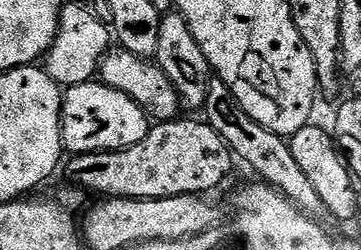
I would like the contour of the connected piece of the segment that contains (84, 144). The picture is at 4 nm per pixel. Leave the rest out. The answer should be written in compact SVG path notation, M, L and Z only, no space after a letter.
M96 80L71 85L64 90L61 98L61 143L66 154L126 149L142 141L150 128L151 118L142 111L139 103L135 103L135 99L127 99L123 91L115 91Z

